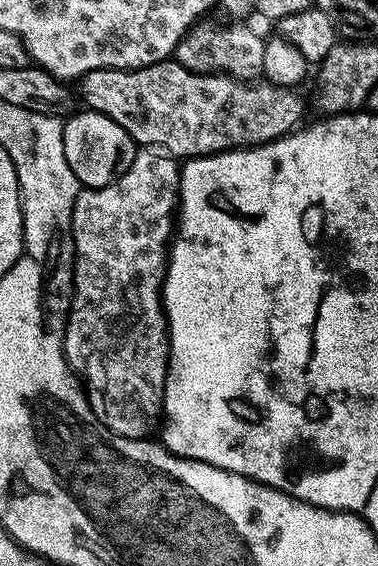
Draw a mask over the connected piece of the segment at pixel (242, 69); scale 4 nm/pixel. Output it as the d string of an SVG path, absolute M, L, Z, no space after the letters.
M196 22L191 29L181 38L179 45L175 47L173 58L181 66L185 66L194 72L204 74L226 74L237 80L254 81L262 73L265 62L265 40L259 37L247 22L223 22L227 24L203 24L207 22Z

